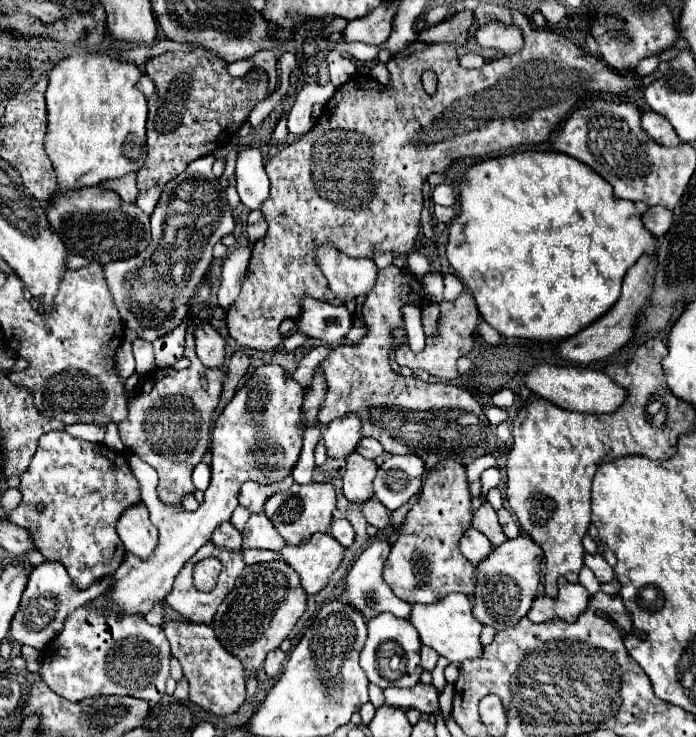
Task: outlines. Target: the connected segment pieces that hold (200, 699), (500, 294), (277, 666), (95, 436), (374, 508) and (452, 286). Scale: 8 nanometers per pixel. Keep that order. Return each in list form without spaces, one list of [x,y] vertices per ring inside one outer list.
[[[179,619],[165,621],[163,629],[167,641],[171,643],[173,657],[179,659],[183,675],[189,681],[189,701],[219,717],[235,713],[245,701],[243,665],[237,663],[237,659],[223,649],[223,645],[215,639],[213,629],[209,625],[195,625]]]
[[[521,151],[513,155],[503,155],[495,159],[487,159],[485,163],[475,163],[467,169],[467,173],[461,179],[459,185],[459,215],[449,225],[449,243],[447,243],[447,259],[451,267],[459,273],[459,279],[465,283],[465,287],[473,293],[479,313],[483,319],[497,329],[503,337],[525,337],[525,339],[563,339],[579,333],[583,327],[599,319],[605,311],[611,309],[611,305],[619,299],[621,293],[621,281],[627,273],[627,269],[645,253],[655,253],[655,239],[649,231],[645,231],[641,217],[637,217],[635,205],[631,201],[619,199],[613,193],[613,187],[601,177],[591,171],[585,163],[579,163],[577,159],[571,159],[571,155],[563,155],[557,151]]]
[[[275,649],[275,651],[267,653],[267,659],[265,659],[265,667],[263,667],[263,671],[265,671],[269,677],[275,677],[275,675],[281,671],[281,667],[283,667],[285,657],[287,657],[287,655],[285,655],[281,649]]]
[[[75,423],[67,425],[65,432],[75,438],[87,439],[92,443],[103,443],[106,433],[106,425],[95,425],[94,423]]]
[[[375,497],[367,499],[361,505],[361,509],[363,509],[363,515],[365,515],[367,523],[375,525],[377,529],[385,529],[389,525],[389,511],[387,511],[387,507],[383,507],[383,503],[379,503]]]
[[[445,275],[445,291],[443,301],[453,301],[463,291],[463,283],[455,275]]]

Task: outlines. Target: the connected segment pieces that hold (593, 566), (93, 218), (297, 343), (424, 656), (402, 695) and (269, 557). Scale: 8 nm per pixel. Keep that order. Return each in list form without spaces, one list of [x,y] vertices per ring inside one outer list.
[[[585,553],[585,565],[595,573],[595,577],[599,579],[599,583],[609,583],[615,579],[615,571],[611,569],[611,565],[605,561],[603,555],[591,555]]]
[[[87,187],[65,195],[57,193],[45,211],[51,227],[61,235],[67,251],[99,265],[135,257],[151,243],[149,215],[143,213],[135,203],[125,203],[119,195],[115,195],[115,191]]]
[[[295,331],[295,333],[291,333],[291,335],[285,335],[285,337],[283,337],[283,345],[285,345],[285,349],[287,349],[287,351],[293,351],[293,349],[301,347],[305,339],[307,339],[307,337],[305,337],[303,333]]]
[[[423,645],[423,647],[421,647],[421,665],[423,665],[423,669],[433,671],[433,669],[435,669],[437,659],[439,659],[439,655],[437,655],[431,647],[427,647],[427,645]]]
[[[417,683],[415,687],[401,689],[391,687],[385,689],[385,703],[399,709],[417,709],[421,713],[437,713],[439,711],[439,693],[433,685]]]
[[[245,549],[243,559],[247,565],[253,565],[253,563],[275,561],[275,559],[279,559],[279,555],[275,555],[275,551],[267,549]]]

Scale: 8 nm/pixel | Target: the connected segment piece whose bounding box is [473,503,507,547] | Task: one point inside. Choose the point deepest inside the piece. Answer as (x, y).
(485, 519)

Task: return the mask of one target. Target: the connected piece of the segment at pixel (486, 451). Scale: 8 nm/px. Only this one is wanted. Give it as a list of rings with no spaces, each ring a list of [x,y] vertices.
[[[389,265],[377,275],[375,289],[365,297],[361,313],[367,335],[357,345],[341,345],[321,361],[327,379],[327,399],[319,421],[327,425],[345,413],[357,413],[363,419],[363,435],[377,439],[391,455],[417,455],[427,467],[445,459],[471,463],[483,455],[501,455],[495,427],[483,415],[479,401],[457,385],[425,383],[413,377],[403,377],[391,369],[391,355],[399,339],[391,333],[405,329],[403,307],[427,303],[421,281],[405,269]]]

